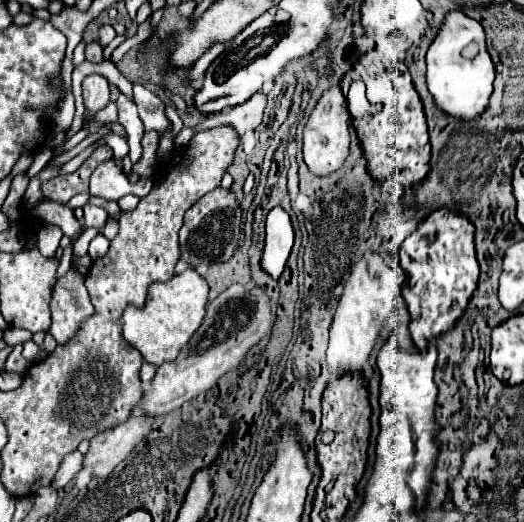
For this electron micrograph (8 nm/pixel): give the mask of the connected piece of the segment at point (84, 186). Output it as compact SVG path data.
M98 146L76 172L60 174L52 180L42 182L44 196L48 200L56 200L60 204L66 204L72 196L76 196L80 192L88 192L88 178L92 174L92 170L106 158L112 158L112 150L108 146Z

